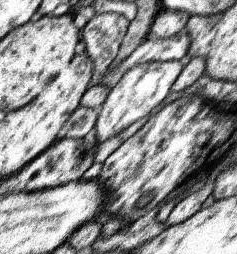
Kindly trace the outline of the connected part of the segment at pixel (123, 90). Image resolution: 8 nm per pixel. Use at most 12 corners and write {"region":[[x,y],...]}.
{"region":[[184,60],[134,65],[94,125],[98,144],[146,118]]}

